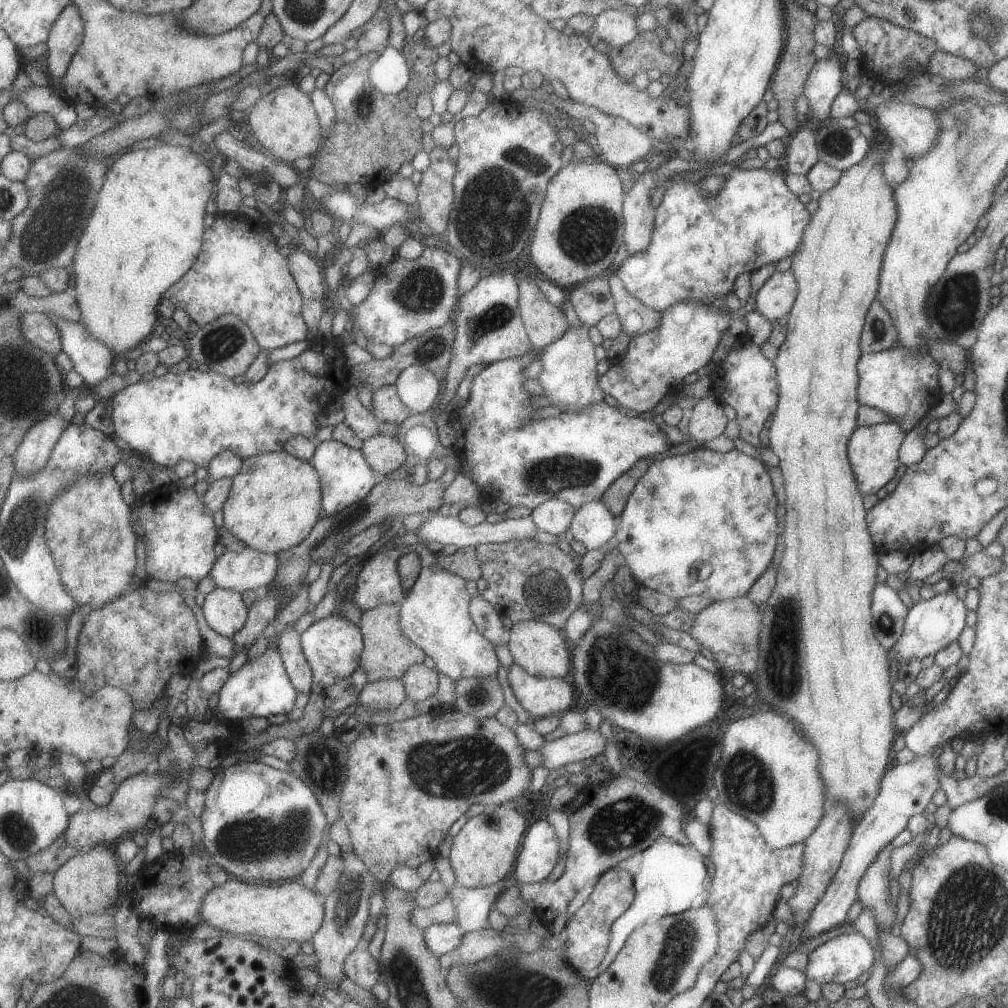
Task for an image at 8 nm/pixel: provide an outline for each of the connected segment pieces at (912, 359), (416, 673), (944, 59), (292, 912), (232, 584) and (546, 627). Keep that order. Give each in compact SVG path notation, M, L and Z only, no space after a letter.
M896 346L877 353L862 354L857 367L859 403L886 412L905 431L916 428L916 424L943 398L938 382L942 368L928 353L916 353Z
M424 663L413 664L407 668L401 681L404 683L407 698L418 702L434 697L438 690L438 670L428 668Z
M936 49L928 61L927 70L930 75L938 74L951 83L971 80L978 68L971 60L960 58L942 49Z
M228 880L212 887L201 900L199 915L202 923L218 930L243 936L256 934L260 938L312 941L318 932L324 915L324 899L307 889L298 880L288 880L281 885L265 885L259 882Z
M247 548L241 553L226 551L217 557L210 578L217 588L240 594L246 591L262 592L273 584L277 570L277 555Z
M541 620L514 622L508 632L508 646L516 661L526 672L539 677L562 677L570 670L570 649L564 634L551 624Z

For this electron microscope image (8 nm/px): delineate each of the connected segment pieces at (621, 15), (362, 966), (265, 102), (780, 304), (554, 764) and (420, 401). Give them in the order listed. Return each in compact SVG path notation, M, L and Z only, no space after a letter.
M618 8L602 11L596 16L591 33L612 46L631 43L639 33L637 17Z
M365 947L354 949L345 958L346 978L354 984L371 989L382 980L379 959L375 959Z
M288 74L288 77L292 86L274 89L271 93L261 96L245 118L250 123L252 136L272 157L293 164L296 158L316 156L325 139L312 99L300 89L296 75Z
M791 270L775 271L756 293L754 315L759 313L774 324L791 311L798 291L797 280Z
M584 729L554 741L546 741L539 749L543 766L561 770L568 763L586 758L600 759L606 748L607 738L598 729Z
M417 364L402 370L394 386L400 400L411 410L412 416L416 417L436 407L440 384L433 372Z

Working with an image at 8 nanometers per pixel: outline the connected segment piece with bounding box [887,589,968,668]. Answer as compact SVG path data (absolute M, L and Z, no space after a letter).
M954 589L949 593L937 594L934 598L920 601L909 608L905 625L899 641L887 651L887 660L894 660L900 668L901 662L911 659L924 660L926 656L934 656L939 650L955 643L966 628L968 610L964 601L956 595Z

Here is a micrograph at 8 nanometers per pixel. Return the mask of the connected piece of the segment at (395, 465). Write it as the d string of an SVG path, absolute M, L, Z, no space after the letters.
M378 434L363 441L360 448L372 470L379 476L391 474L404 464L411 464L411 456L398 438Z

